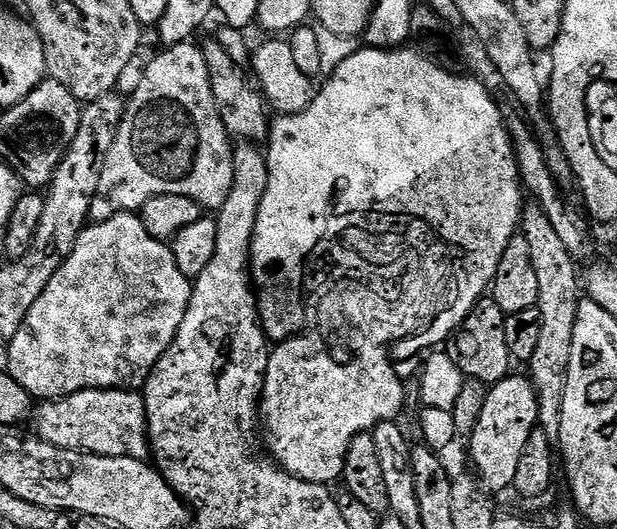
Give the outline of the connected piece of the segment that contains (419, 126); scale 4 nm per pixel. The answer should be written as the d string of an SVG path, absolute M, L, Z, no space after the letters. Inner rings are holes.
M362 46L354 55L347 57L347 61L339 65L339 69L331 72L326 78L329 80L322 87L320 84L306 111L298 115L278 114L269 125L267 193L263 193L263 205L259 205L259 217L255 223L253 244L249 250L249 273L252 286L259 292L257 310L266 340L274 344L282 343L278 347L274 346L269 353L259 415L263 420L264 430L265 427L269 430L267 447L272 458L276 459L287 473L308 483L333 485L336 479L338 482L345 474L345 458L347 451L351 449L351 443L360 435L372 432L380 423L398 418L397 414L405 403L406 384L396 375L394 360L406 361L409 357L436 348L438 345L435 332L429 331L426 335L417 334L427 330L440 315L445 315L448 311L458 311L458 316L464 317L473 312L473 306L492 288L493 278L499 269L499 261L503 261L503 253L506 252L507 245L514 235L518 234L521 225L523 210L521 171L517 168L517 155L513 151L509 130L506 129L505 119L501 116L501 103L493 100L492 93L479 80L472 79L469 73L448 71L428 59L420 50L409 50L385 50ZM312 251L313 279L305 283L305 291L309 294L305 311L313 318L318 333L327 342L338 343L349 351L357 348L357 357L352 363L340 363L339 360L333 359L332 353L325 348L325 343L321 339L289 339L300 329L301 322L305 319L304 313L301 312L301 278L305 275L305 262L308 261ZM392 343L397 343L393 347L394 360L389 359L389 351L385 348Z

